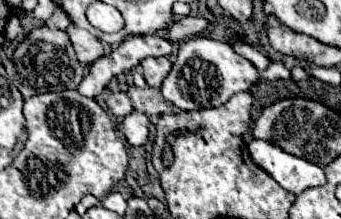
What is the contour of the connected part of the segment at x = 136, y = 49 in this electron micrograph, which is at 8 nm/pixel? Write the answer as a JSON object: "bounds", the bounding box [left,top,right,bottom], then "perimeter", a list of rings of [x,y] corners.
{"bounds":[78,35,172,97],"perimeter":[[[142,35],[142,37],[130,37],[118,45],[110,55],[104,55],[96,59],[88,75],[78,85],[78,91],[86,97],[98,97],[110,83],[112,77],[118,73],[138,67],[146,57],[160,57],[170,55],[172,45],[160,35]]]}

